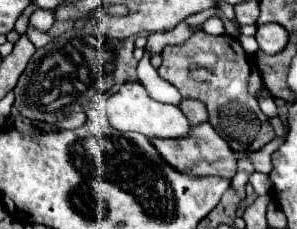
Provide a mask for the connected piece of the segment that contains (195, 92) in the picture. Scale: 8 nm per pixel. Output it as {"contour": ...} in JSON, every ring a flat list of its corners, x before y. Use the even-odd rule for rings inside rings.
{"contour":[[198,30,184,44,166,46,162,50,162,66,158,68,158,74,170,84,174,84,180,90,182,98,200,100,202,104,206,104,208,122,230,144,234,152,258,152,274,138,274,130,270,126,268,116,260,110,258,100,248,94,246,86,250,66,244,48,234,36,210,36,204,30],[194,66,208,68,212,72,212,80,202,84,194,82,190,78,190,68]]}

